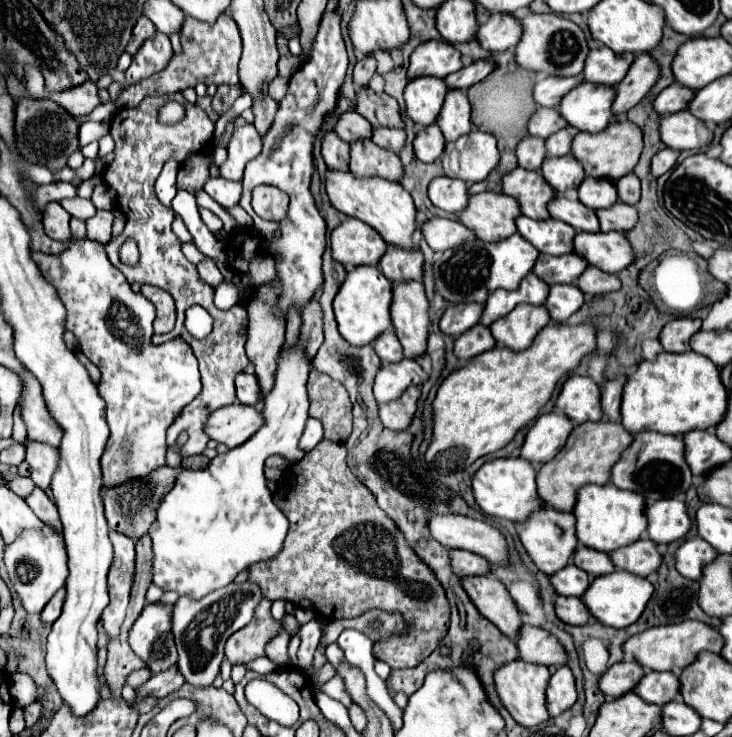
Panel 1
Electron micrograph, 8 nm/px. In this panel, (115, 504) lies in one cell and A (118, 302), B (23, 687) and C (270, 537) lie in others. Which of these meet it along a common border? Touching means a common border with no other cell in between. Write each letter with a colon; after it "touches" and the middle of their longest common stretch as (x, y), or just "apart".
A: touches (135, 479)
B: apart
C: touches (163, 500)

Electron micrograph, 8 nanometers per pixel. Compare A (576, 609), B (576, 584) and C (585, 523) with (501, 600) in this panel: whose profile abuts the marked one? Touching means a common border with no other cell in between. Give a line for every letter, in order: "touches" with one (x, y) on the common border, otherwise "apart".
A: apart
B: apart
C: apart

